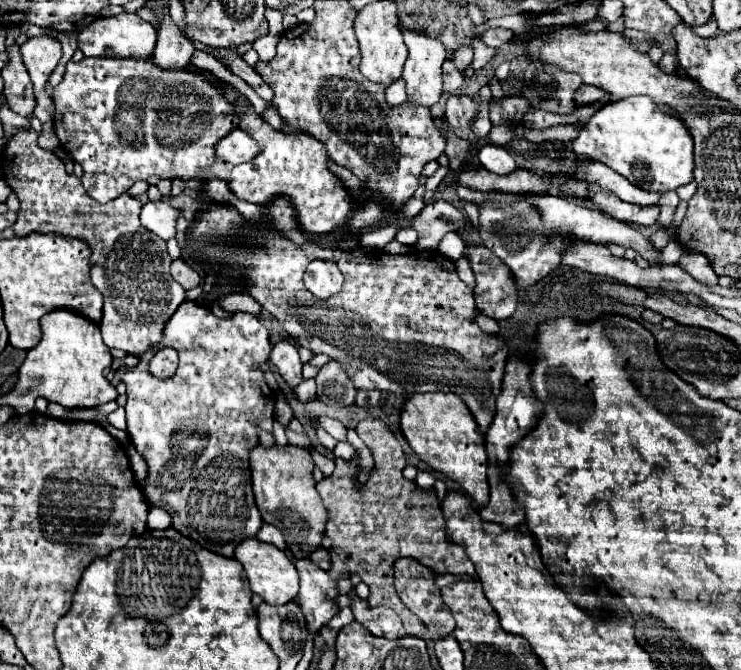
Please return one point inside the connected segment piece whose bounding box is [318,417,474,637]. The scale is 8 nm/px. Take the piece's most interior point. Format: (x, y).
(387, 517)

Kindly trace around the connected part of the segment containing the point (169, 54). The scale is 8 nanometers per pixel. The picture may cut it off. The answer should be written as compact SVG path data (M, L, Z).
M164 15L162 29L158 29L154 65L160 69L184 69L186 61L192 57L194 51L196 51L194 43L180 33L170 15Z

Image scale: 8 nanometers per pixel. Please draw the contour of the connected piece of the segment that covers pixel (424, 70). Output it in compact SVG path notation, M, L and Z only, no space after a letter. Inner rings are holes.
M402 27L402 37L404 43L408 47L408 59L404 63L404 73L402 79L406 81L406 89L408 89L408 103L410 105L424 105L424 107L432 107L440 95L442 95L442 63L446 59L446 49L438 39L432 39L430 35L422 33L422 31L410 31L408 27Z

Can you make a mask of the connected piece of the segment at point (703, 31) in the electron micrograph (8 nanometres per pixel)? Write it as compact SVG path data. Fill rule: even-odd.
M712 18L708 23L696 26L692 30L700 37L711 37L718 32L718 26L716 20Z

